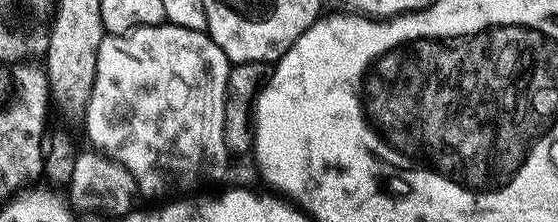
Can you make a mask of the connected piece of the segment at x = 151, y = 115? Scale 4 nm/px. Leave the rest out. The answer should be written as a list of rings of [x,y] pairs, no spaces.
[[[163,24],[103,37],[96,56],[95,83],[84,115],[89,145],[124,164],[132,172],[143,199],[174,200],[201,191],[201,186],[222,182],[228,171],[224,104],[231,65],[222,49],[201,30]]]

